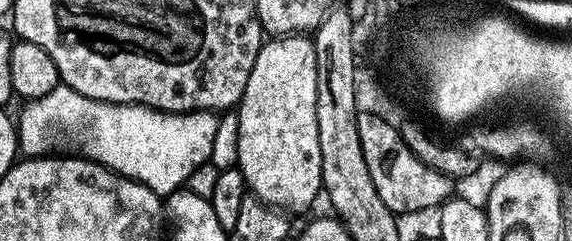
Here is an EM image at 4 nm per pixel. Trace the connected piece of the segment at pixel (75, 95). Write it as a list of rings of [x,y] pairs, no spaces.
[[[59,82],[55,88],[48,94],[44,94],[44,98],[39,100],[31,100],[21,105],[22,113],[16,116],[16,127],[18,130],[18,147],[21,155],[26,158],[38,158],[46,152],[49,148],[64,147],[67,144],[71,148],[71,153],[81,154],[85,159],[93,160],[96,164],[103,164],[105,168],[110,169],[111,172],[117,172],[120,176],[127,176],[129,180],[136,180],[139,184],[143,184],[145,188],[150,188],[158,197],[165,198],[172,192],[177,192],[183,187],[182,184],[190,175],[193,174],[194,168],[198,168],[203,163],[204,165],[209,161],[212,154],[212,138],[216,138],[216,126],[218,125],[218,116],[212,112],[157,112],[155,108],[146,108],[142,104],[108,104],[104,100],[93,100],[84,94],[80,94],[76,90],[69,88],[67,84]]]

